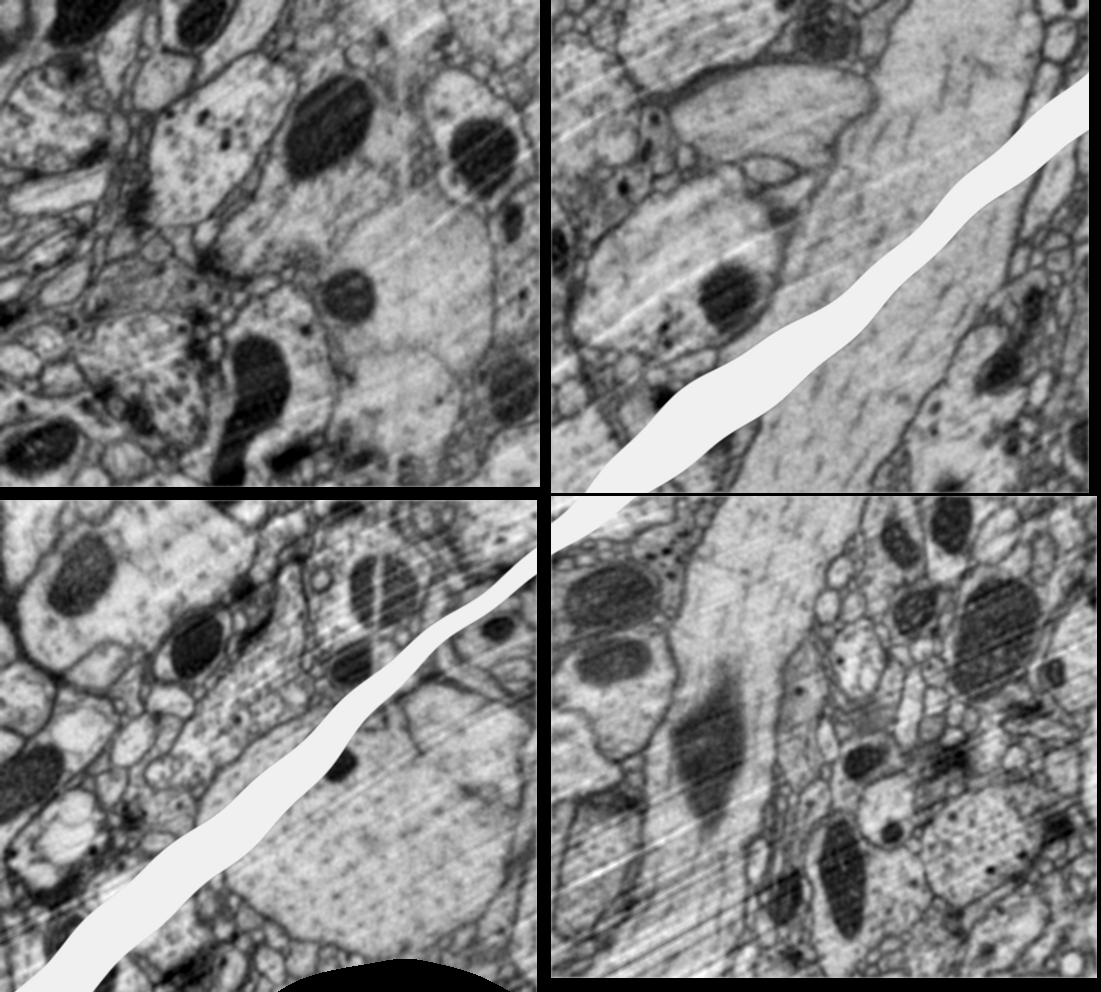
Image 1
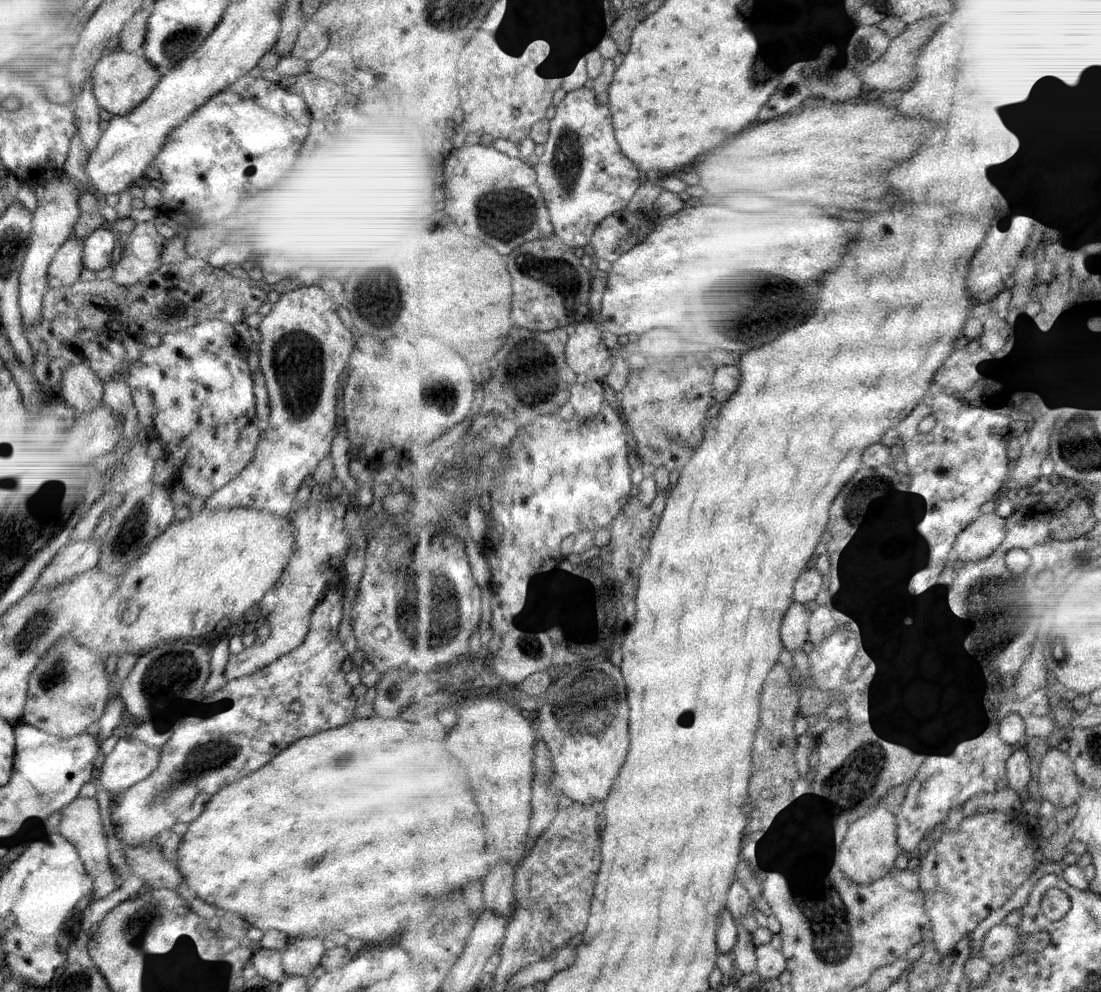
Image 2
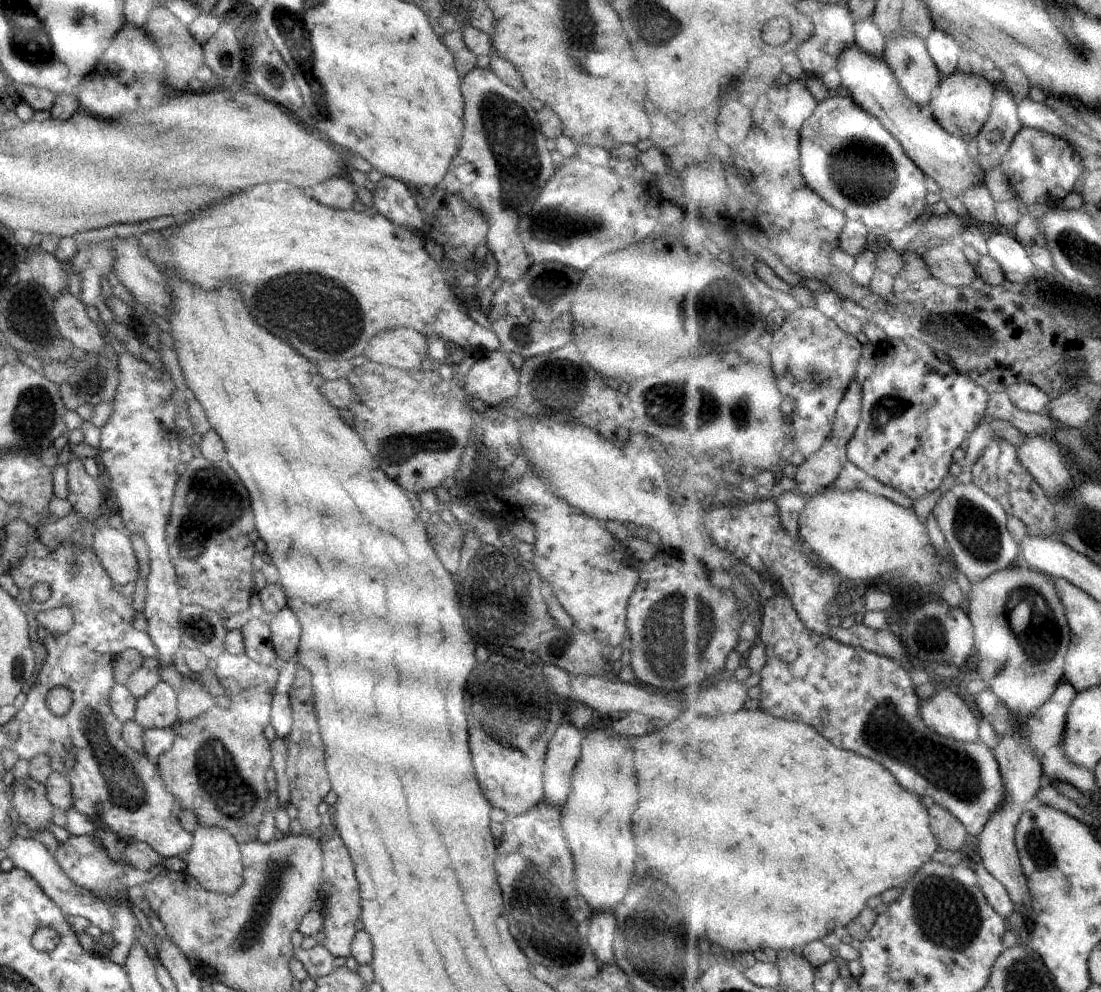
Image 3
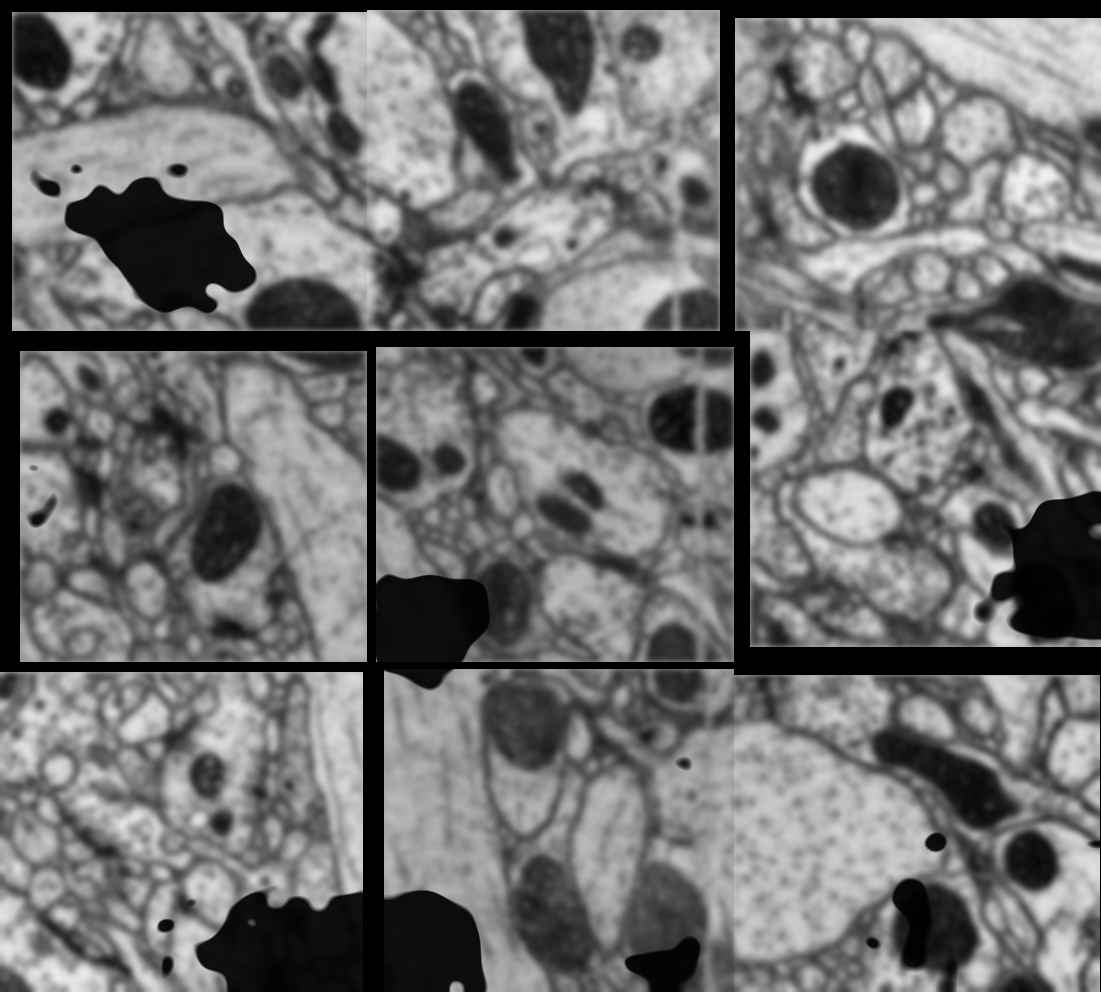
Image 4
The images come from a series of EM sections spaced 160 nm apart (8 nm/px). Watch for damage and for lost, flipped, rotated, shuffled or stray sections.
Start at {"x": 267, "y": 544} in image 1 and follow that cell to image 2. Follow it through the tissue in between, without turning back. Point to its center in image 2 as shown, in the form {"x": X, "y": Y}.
{"x": 317, "y": 562}

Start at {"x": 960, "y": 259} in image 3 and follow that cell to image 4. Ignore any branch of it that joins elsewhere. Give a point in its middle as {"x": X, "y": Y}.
{"x": 930, "y": 272}

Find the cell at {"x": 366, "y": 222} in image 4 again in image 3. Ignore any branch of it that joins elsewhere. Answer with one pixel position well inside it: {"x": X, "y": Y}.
{"x": 337, "y": 193}

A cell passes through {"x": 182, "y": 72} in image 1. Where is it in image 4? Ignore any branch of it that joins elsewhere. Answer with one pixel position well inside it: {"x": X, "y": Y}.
{"x": 978, "y": 127}

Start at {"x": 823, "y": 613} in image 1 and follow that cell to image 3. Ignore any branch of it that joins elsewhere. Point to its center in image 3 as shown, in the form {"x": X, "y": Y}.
{"x": 283, "y": 632}

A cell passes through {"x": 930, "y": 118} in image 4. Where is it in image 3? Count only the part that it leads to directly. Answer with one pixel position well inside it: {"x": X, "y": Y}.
{"x": 914, "y": 70}

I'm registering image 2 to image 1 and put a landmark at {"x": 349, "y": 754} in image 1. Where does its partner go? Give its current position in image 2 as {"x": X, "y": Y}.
{"x": 367, "y": 748}

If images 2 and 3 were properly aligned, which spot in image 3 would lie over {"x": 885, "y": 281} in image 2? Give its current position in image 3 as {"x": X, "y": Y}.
{"x": 215, "y": 275}

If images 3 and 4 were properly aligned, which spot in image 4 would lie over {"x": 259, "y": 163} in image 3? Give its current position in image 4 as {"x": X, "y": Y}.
{"x": 271, "y": 175}

